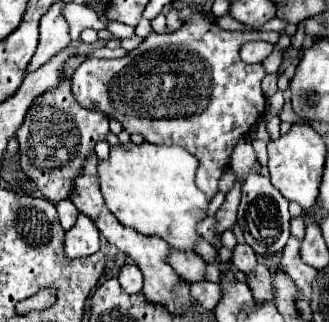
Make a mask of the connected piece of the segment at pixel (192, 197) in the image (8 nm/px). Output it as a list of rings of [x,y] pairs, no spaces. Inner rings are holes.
[[[119,144],[111,146],[111,154],[107,160],[99,162],[99,186],[103,192],[103,198],[107,200],[109,210],[115,214],[115,218],[141,234],[159,236],[165,242],[169,242],[171,248],[177,250],[193,250],[195,244],[201,240],[197,226],[207,216],[209,210],[209,198],[197,188],[195,184],[195,172],[197,172],[199,160],[189,154],[183,148],[177,146],[155,146],[155,144]]]

